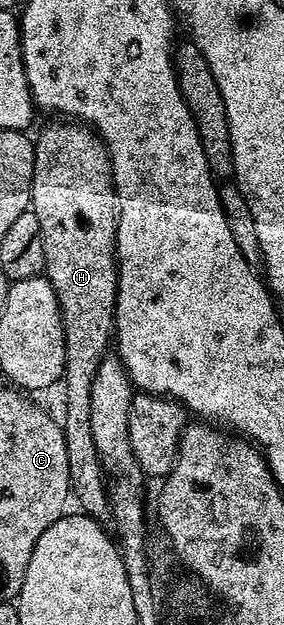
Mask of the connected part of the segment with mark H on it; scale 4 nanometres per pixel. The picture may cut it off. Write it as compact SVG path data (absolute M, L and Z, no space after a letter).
M58 122L62 124L50 124L43 130L34 140L34 177L32 178L32 186L30 187L30 208L36 214L36 222L40 222L40 238L44 246L44 262L46 267L44 275L49 280L52 290L58 299L58 305L62 311L62 329L64 330L64 370L62 371L64 386L64 400L66 406L64 408L64 416L68 421L63 421L63 432L65 434L65 445L68 448L68 472L71 495L82 506L81 511L95 521L106 531L113 531L115 519L112 518L111 506L109 502L109 491L106 485L106 478L102 471L102 464L99 462L99 456L96 454L95 442L92 440L92 428L90 422L91 416L91 384L92 378L96 376L96 370L100 366L100 362L108 355L109 346L112 344L112 333L114 332L114 303L116 302L116 294L118 293L118 257L116 249L116 234L118 233L118 189L114 187L114 175L112 174L112 166L110 165L110 155L106 149L106 143L98 137L97 132L93 128L81 122Z

